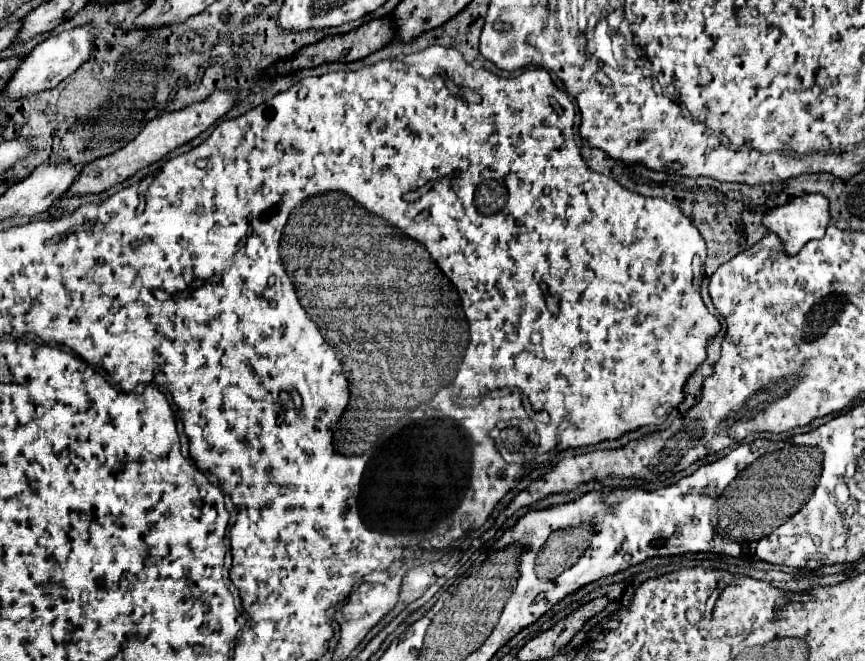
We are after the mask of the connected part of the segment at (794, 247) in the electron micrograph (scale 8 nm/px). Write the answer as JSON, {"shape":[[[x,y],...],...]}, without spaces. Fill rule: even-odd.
{"shape":[[[808,194],[768,212],[764,226],[782,238],[788,254],[796,254],[806,242],[822,238],[830,222],[828,200],[822,194]]]}

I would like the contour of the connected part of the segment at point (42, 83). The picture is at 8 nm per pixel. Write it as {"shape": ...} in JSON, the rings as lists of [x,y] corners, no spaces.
{"shape":[[[82,24],[82,26],[76,26],[72,30],[66,30],[66,32],[50,36],[48,40],[44,40],[42,44],[38,44],[28,54],[28,58],[24,60],[24,64],[16,70],[16,74],[12,76],[12,80],[6,84],[4,92],[8,92],[8,96],[20,98],[20,96],[26,96],[28,92],[34,94],[34,92],[58,86],[64,78],[68,78],[70,74],[74,74],[90,58],[92,48],[94,48],[94,32],[96,30],[94,30],[92,24]]]}

